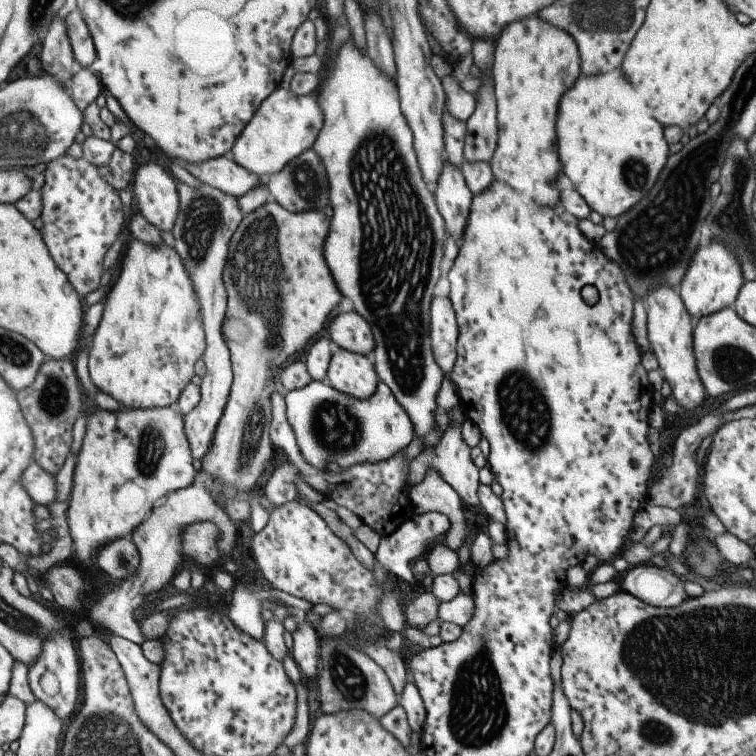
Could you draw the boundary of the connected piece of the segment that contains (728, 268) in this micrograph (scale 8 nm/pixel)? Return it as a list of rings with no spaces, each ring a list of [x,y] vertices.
[[[709,238],[707,245],[695,248],[691,264],[687,266],[687,272],[683,274],[683,278],[679,280],[678,294],[685,310],[699,319],[715,314],[723,308],[732,307],[742,284],[743,274],[737,258],[725,248],[725,244],[719,244],[717,240]]]

